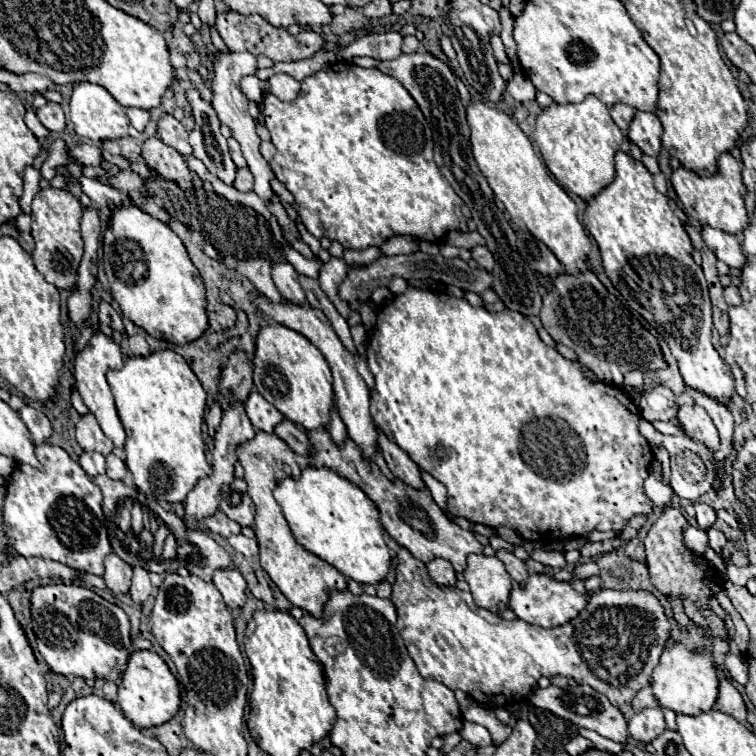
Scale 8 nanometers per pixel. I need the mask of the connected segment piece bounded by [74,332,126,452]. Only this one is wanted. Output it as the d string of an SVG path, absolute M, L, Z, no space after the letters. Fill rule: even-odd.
M102 332L94 334L90 338L90 342L86 344L86 348L76 356L76 362L74 362L74 378L76 378L76 388L84 400L84 404L88 406L88 410L96 416L102 432L114 442L114 448L120 452L124 448L124 442L126 442L126 434L124 434L124 428L122 428L122 422L118 418L118 412L116 412L116 406L114 406L114 396L108 388L108 382L106 382L106 372L108 370L120 370L124 364L122 360L122 352L120 352L120 346L104 336Z

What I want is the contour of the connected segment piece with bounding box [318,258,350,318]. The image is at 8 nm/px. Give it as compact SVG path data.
M332 258L330 262L326 262L326 264L322 266L322 272L320 272L320 278L318 278L320 288L326 292L326 296L332 300L332 304L336 306L336 310L338 310L344 318L348 318L350 308L348 308L348 304L340 304L340 302L338 302L336 288L340 286L340 280L344 280L344 276L348 274L348 270L350 270L350 268L344 264L342 258Z

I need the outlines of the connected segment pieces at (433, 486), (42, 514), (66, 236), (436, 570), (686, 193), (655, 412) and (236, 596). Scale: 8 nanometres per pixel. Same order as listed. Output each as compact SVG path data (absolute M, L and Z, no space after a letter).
M422 472L422 480L424 480L426 486L430 488L434 502L436 502L444 512L448 512L448 508L446 508L446 488L444 488L444 484L440 484L436 478L432 478L432 476L426 474L426 472Z
M40 444L36 446L38 460L44 464L44 470L36 470L28 464L16 464L12 476L8 478L8 492L4 504L4 522L6 532L12 540L12 548L16 554L24 558L46 558L66 564L76 570L86 570L96 576L104 574L104 556L112 552L108 530L104 528L104 512L102 512L102 492L100 488L88 478L78 462L74 462L62 448Z
M44 188L32 202L32 236L36 248L32 252L36 270L56 288L72 290L76 284L76 270L82 260L82 236L80 236L82 204L80 200L62 188Z
M436 558L436 560L428 562L426 566L428 566L428 572L430 572L430 578L436 584L442 584L442 586L454 586L456 584L456 572L454 572L452 564L448 564L448 560Z
M722 154L718 160L718 174L708 178L694 176L694 172L686 170L684 166L678 166L672 172L672 186L678 194L678 200L684 206L688 220L696 220L702 226L712 226L728 234L740 234L742 230L746 230L748 226L748 214L744 208L746 188L742 184L740 164L734 160L732 154Z
M654 386L650 390L646 390L640 400L638 400L638 408L644 420L654 422L654 420L672 420L676 418L678 406L674 402L674 392L666 386Z
M236 568L216 572L214 586L224 596L228 608L242 608L246 604L246 580Z

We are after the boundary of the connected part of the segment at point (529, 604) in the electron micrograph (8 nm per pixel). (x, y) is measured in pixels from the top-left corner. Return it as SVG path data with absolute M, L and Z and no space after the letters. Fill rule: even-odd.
M532 574L524 588L516 584L510 594L510 608L514 610L514 614L524 622L542 628L554 628L570 622L584 610L584 606L584 594L576 592L568 582L558 582L546 574Z

